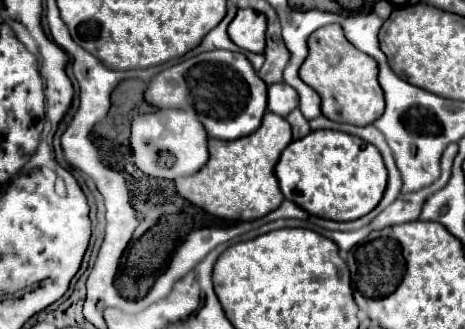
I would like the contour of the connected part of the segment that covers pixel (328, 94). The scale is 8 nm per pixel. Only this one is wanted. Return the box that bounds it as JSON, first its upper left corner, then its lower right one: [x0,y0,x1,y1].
[300,24,384,126]

